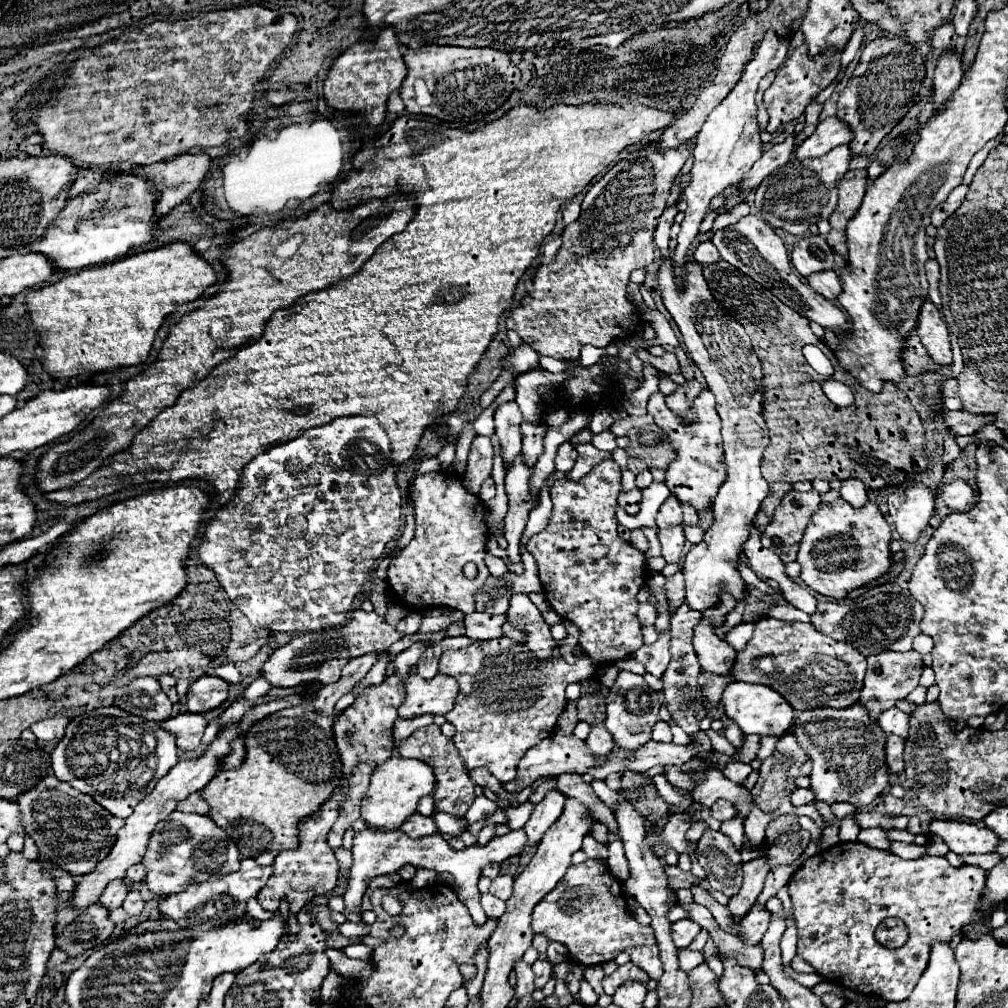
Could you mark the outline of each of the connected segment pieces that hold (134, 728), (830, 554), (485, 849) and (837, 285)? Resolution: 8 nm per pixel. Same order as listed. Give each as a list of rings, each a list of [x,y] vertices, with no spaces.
[[[105,706],[69,722],[65,736],[51,754],[51,762],[59,780],[91,794],[105,810],[125,820],[135,804],[155,788],[155,780],[161,780],[177,764],[175,736],[163,732],[153,720],[143,720],[117,706]]]
[[[837,498],[831,504],[821,504],[811,516],[799,544],[799,578],[817,594],[845,598],[851,590],[863,588],[889,572],[893,564],[893,552],[889,548],[891,536],[893,530],[875,502],[867,502],[863,508],[853,508],[843,498]]]
[[[365,828],[361,832],[355,834],[353,838],[353,866],[351,866],[351,880],[349,880],[349,888],[345,892],[345,906],[347,912],[359,912],[361,906],[361,898],[367,890],[367,882],[373,876],[381,876],[381,874],[391,874],[397,872],[403,864],[413,864],[415,868],[431,868],[435,872],[449,872],[451,876],[455,876],[455,884],[457,884],[457,896],[459,900],[469,908],[474,923],[478,926],[483,925],[487,916],[479,902],[479,890],[477,890],[477,880],[481,876],[481,868],[489,862],[503,862],[513,854],[519,854],[523,850],[527,842],[525,830],[513,830],[505,836],[495,836],[489,844],[485,846],[473,846],[473,848],[465,848],[465,850],[453,850],[443,838],[441,834],[435,836],[425,836],[423,840],[411,840],[407,834],[403,834],[401,830],[397,832],[375,832],[373,828]]]
[[[827,270],[827,272],[819,272],[819,274],[813,274],[809,278],[805,278],[809,282],[809,286],[821,294],[823,298],[827,300],[835,300],[841,292],[843,292],[843,286],[837,278],[837,274],[833,270]]]

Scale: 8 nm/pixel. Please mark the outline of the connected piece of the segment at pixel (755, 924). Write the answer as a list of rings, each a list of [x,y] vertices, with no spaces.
[[[753,904],[753,908],[741,922],[741,940],[745,944],[759,944],[769,928],[769,920],[771,920],[769,910],[761,904]]]

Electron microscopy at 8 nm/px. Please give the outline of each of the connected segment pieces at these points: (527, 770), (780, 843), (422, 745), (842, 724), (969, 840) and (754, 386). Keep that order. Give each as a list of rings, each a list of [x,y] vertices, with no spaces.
[[[553,732],[555,736],[547,736],[547,740],[543,740],[541,744],[537,744],[535,748],[531,748],[523,760],[519,762],[519,774],[515,780],[503,784],[503,788],[507,792],[521,792],[523,788],[531,786],[533,782],[537,782],[539,778],[549,778],[549,776],[561,776],[566,772],[574,772],[577,774],[589,773],[595,779],[605,780],[605,778],[616,772],[623,772],[629,768],[629,757],[611,757],[606,760],[595,760],[595,756],[591,756],[591,752],[587,752],[587,744],[579,738],[571,736],[563,736]]]
[[[795,814],[779,816],[767,826],[767,864],[771,868],[793,864],[807,848],[809,832],[799,826]]]
[[[437,724],[419,728],[397,750],[399,750],[399,756],[403,756],[403,758],[419,758],[419,760],[429,762],[433,772],[439,774],[435,790],[433,790],[435,810],[447,812],[447,814],[453,814],[453,816],[465,816],[465,812],[469,810],[469,806],[475,800],[475,794],[473,794],[473,786],[475,784],[467,776],[467,768],[463,768],[463,760],[459,760],[459,752],[455,752],[453,740],[443,736]]]
[[[853,704],[845,710],[817,708],[797,712],[793,732],[813,762],[813,774],[809,778],[817,802],[829,806],[835,802],[849,802],[855,808],[863,808],[887,788],[891,776],[885,762],[887,734],[867,716],[867,708]]]
[[[931,820],[929,834],[941,838],[951,852],[965,854],[987,854],[997,846],[997,836],[985,826],[973,822],[955,822],[955,820]]]
[[[677,202],[667,206],[659,226],[655,230],[655,244],[661,250],[663,262],[657,270],[657,282],[663,296],[663,304],[673,316],[679,332],[683,336],[683,344],[691,354],[697,368],[703,372],[709,390],[717,398],[717,414],[723,422],[723,450],[727,462],[727,480],[719,488],[719,494],[713,504],[715,524],[705,532],[703,542],[691,546],[689,554],[683,562],[683,578],[685,578],[685,602],[695,610],[713,608],[719,602],[719,588],[727,584],[729,592],[735,598],[743,598],[745,582],[741,580],[735,562],[741,556],[741,544],[747,540],[751,522],[761,508],[763,498],[769,492],[767,480],[761,476],[761,456],[769,444],[769,430],[763,418],[763,370],[757,354],[753,352],[751,340],[745,334],[745,328],[731,318],[725,308],[715,302],[707,282],[703,278],[701,266],[695,258],[689,260],[683,274],[683,288],[673,274],[673,262],[669,262],[669,230],[677,216]]]

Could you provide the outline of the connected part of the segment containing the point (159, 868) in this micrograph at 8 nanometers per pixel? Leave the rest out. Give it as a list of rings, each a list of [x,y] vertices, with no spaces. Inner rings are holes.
[[[173,812],[173,830],[153,832],[147,852],[141,864],[147,870],[147,886],[157,896],[169,896],[185,890],[189,884],[199,884],[211,878],[219,878],[237,872],[241,866],[241,854],[231,836],[223,832],[209,816]]]

